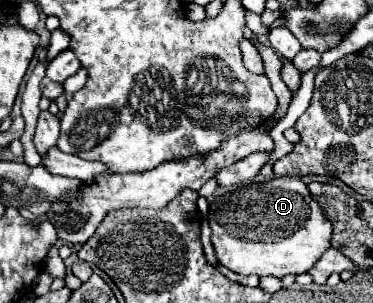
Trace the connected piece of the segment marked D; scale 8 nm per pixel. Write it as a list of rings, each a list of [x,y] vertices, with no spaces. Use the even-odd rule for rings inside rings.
[[[296,176],[240,186],[238,190],[212,196],[208,204],[214,254],[218,264],[236,274],[278,278],[284,278],[286,274],[302,274],[314,266],[322,250],[330,248],[332,226],[306,184]]]

